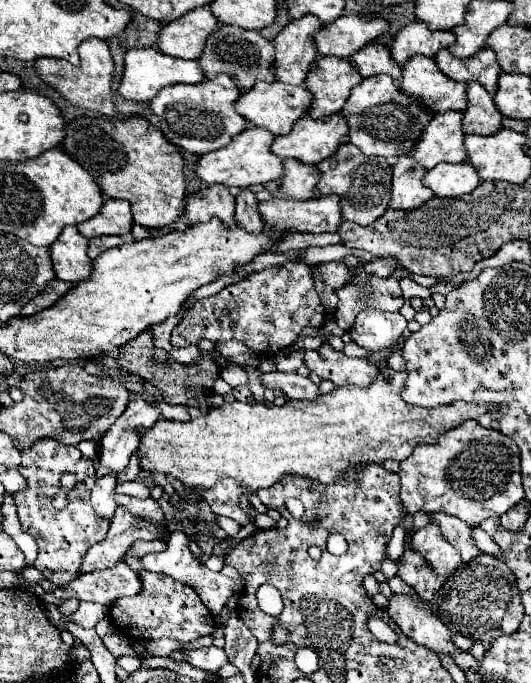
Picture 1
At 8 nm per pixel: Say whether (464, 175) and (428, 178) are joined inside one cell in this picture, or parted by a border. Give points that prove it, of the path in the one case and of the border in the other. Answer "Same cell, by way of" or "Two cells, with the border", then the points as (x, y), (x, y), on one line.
Same cell, by way of (446, 181)

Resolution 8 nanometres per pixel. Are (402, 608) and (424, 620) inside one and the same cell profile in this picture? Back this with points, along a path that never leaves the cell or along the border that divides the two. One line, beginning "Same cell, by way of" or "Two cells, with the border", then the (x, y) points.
Same cell, by way of (414, 616)

